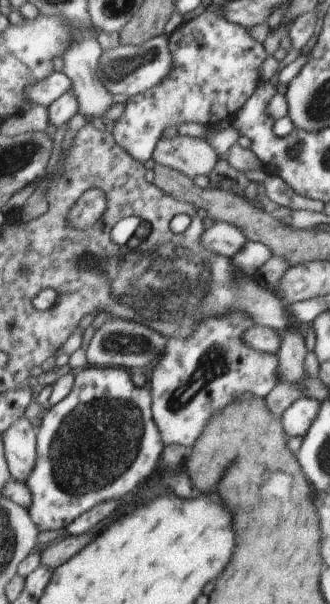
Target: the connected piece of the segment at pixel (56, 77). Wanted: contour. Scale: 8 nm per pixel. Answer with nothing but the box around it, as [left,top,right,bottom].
[29,72,73,107]

